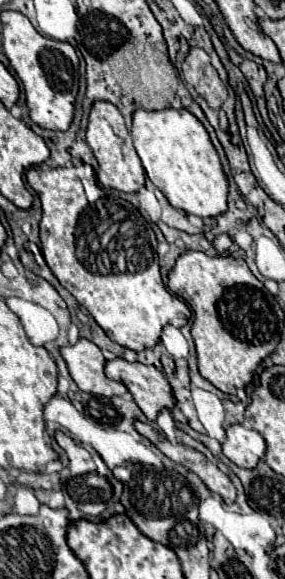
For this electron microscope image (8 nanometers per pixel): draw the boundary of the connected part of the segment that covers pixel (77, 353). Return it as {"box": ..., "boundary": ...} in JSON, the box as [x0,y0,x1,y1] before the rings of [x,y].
{"box":[61,339,127,397],"boundary":[[[79,339],[75,345],[61,347],[61,355],[73,381],[81,391],[101,397],[115,397],[127,393],[127,387],[123,383],[105,377],[105,357],[93,341]]]}

